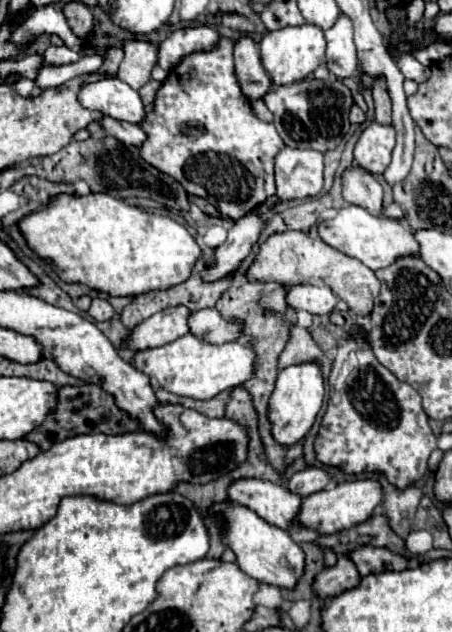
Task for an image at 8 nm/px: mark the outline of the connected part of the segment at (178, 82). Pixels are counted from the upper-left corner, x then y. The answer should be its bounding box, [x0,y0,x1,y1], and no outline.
[141,37,285,221]

